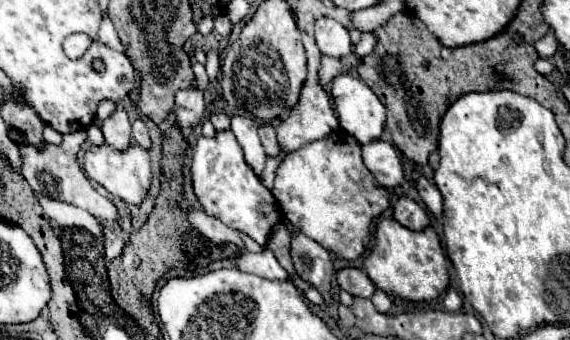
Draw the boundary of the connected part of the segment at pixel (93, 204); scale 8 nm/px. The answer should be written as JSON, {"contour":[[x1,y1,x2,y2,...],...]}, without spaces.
{"contour":[[76,131,76,133,68,133,64,135,60,145,44,145,42,151,38,151,36,147,30,145,22,145,20,147,20,155,22,155,22,177,30,183,34,193,46,193,52,199,76,205,84,211,88,211,90,215,98,217,98,219,118,219,118,211,114,207,114,203,106,197,102,197,90,183,90,179,86,177,86,173,80,169,78,163,78,149,82,145,82,139,86,137,84,131]]}

